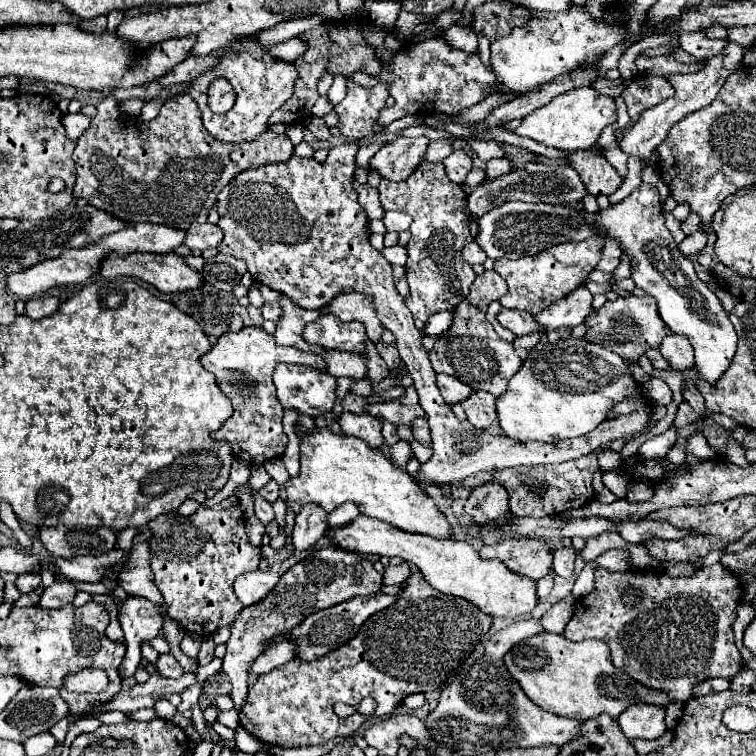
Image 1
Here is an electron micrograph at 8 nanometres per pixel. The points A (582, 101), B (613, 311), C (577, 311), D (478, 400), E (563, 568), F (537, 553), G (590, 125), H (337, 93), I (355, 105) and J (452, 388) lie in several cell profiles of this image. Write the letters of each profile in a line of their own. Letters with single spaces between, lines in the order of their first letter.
A G
B
C
D
E
F
H
I
J

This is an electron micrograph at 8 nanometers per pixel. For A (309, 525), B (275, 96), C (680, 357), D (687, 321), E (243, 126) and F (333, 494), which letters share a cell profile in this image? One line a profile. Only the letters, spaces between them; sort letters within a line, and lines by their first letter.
A
B E
C
D
F

